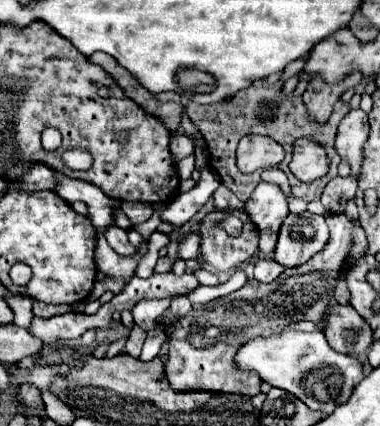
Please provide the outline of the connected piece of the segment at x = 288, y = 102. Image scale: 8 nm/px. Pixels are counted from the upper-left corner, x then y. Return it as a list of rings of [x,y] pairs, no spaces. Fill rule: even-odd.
[[[257,80],[253,82],[249,88],[237,92],[233,98],[229,100],[223,100],[223,102],[217,102],[217,104],[197,104],[197,102],[187,102],[187,114],[189,118],[193,120],[193,124],[203,132],[205,140],[207,140],[207,148],[209,148],[209,166],[213,166],[213,170],[217,172],[217,176],[221,178],[221,182],[235,192],[237,198],[241,198],[243,202],[249,200],[249,196],[245,196],[245,192],[251,192],[257,184],[257,180],[251,180],[247,178],[247,188],[245,188],[245,174],[237,168],[235,164],[235,150],[237,150],[237,144],[239,140],[245,136],[245,134],[265,134],[273,140],[277,140],[283,150],[285,150],[285,162],[283,162],[283,172],[289,176],[289,184],[291,184],[291,190],[293,190],[293,196],[299,198],[299,200],[305,200],[305,202],[311,202],[311,200],[319,200],[321,198],[321,192],[325,188],[325,184],[337,176],[337,166],[339,166],[339,156],[335,152],[335,134],[337,134],[337,126],[341,122],[341,118],[349,112],[349,104],[345,102],[337,102],[335,104],[335,110],[329,118],[327,124],[323,126],[317,126],[309,120],[307,112],[305,112],[305,106],[301,102],[301,98],[293,98],[293,96],[279,96],[279,90],[281,90],[281,84],[269,84],[267,80]],[[297,138],[311,138],[315,140],[317,144],[321,144],[329,156],[329,172],[319,178],[319,180],[313,180],[313,182],[301,182],[297,180],[287,164],[291,160],[291,150],[293,150],[293,142]]]

